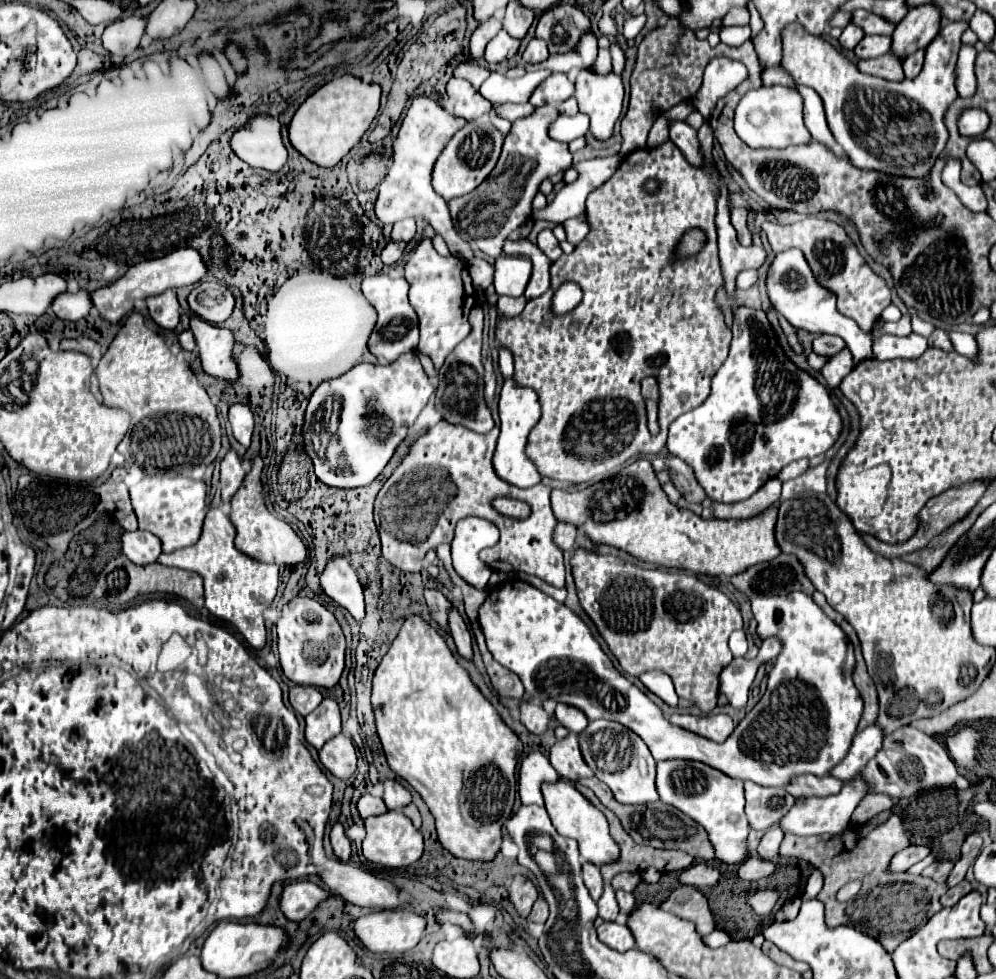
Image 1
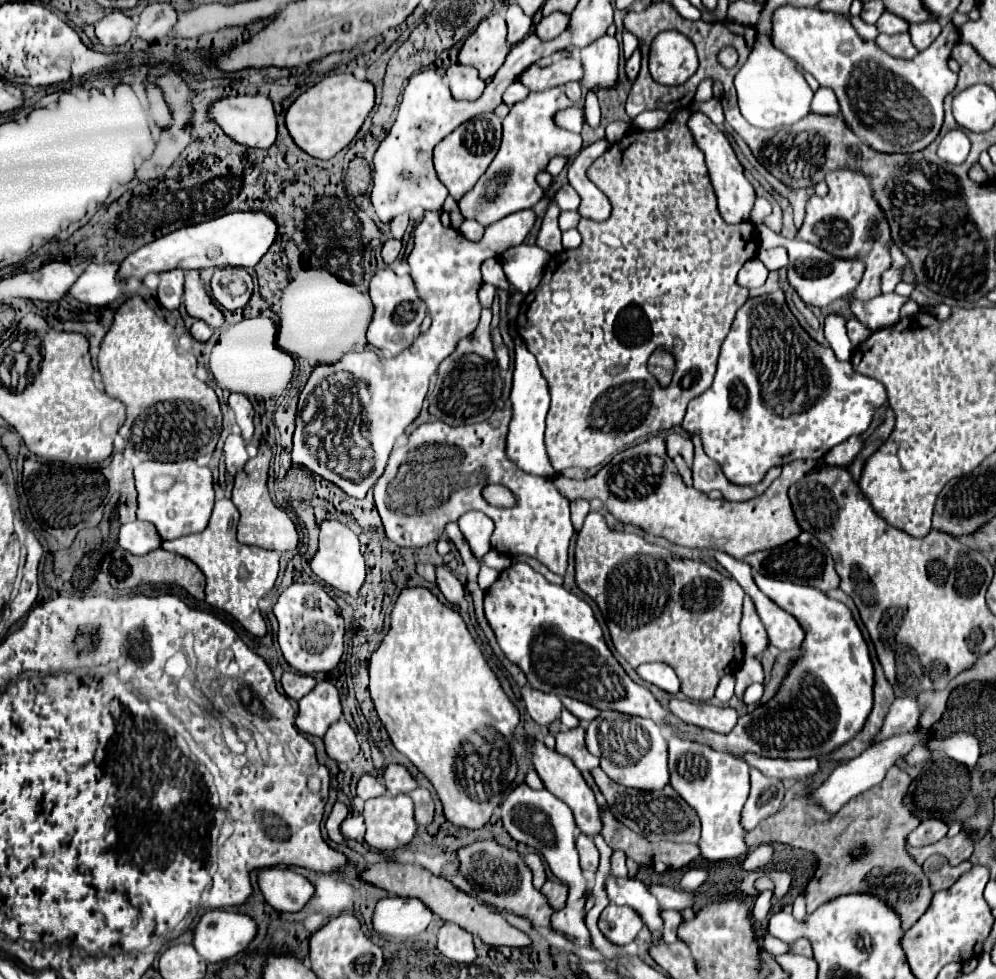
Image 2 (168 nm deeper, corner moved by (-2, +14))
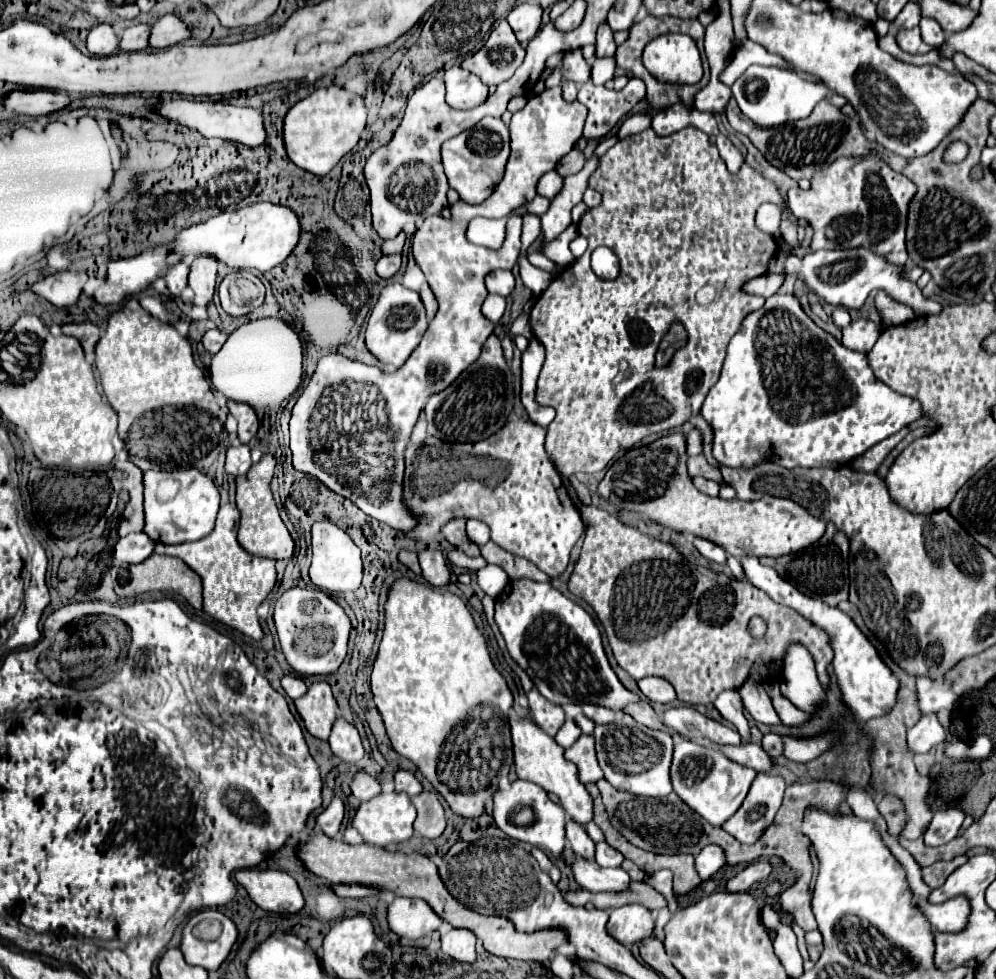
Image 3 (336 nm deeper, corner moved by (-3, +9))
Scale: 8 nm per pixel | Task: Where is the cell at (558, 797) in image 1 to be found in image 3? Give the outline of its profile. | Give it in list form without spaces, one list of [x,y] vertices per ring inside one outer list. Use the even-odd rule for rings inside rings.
[[[514,719],[512,723],[512,743],[514,743],[514,765],[518,779],[528,779],[532,783],[538,783],[548,793],[554,793],[560,797],[560,803],[570,819],[574,819],[580,825],[586,825],[592,821],[592,797],[586,791],[586,787],[578,781],[578,769],[574,763],[564,759],[564,747],[560,747],[554,737],[544,733],[532,719]]]

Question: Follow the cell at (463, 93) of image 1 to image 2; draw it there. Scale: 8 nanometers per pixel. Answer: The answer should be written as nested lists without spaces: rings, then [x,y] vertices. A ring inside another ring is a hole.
[[[463,64],[449,66],[447,82],[449,82],[451,94],[457,100],[477,100],[485,88],[485,82],[477,76],[477,70]]]

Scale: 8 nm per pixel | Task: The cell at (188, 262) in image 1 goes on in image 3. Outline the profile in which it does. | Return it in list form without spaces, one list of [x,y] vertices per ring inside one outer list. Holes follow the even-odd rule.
[[[266,201],[248,205],[238,211],[224,211],[204,223],[184,229],[172,241],[172,251],[178,255],[210,253],[218,261],[224,261],[234,269],[256,269],[264,273],[290,257],[290,253],[298,245],[300,231],[300,219],[292,209]]]

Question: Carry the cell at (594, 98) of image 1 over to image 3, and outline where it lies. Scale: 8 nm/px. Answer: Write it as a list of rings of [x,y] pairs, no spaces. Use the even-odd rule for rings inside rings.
[[[608,23],[600,25],[598,37],[596,37],[596,57],[612,57],[616,53],[616,43],[614,43],[614,33],[608,29]]]

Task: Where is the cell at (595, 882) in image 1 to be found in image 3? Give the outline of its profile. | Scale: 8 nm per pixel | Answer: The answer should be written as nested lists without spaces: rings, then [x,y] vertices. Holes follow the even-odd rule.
[[[568,821],[566,825],[566,837],[572,843],[572,849],[578,857],[584,859],[594,859],[594,841],[588,837],[582,825],[576,825],[574,821]]]

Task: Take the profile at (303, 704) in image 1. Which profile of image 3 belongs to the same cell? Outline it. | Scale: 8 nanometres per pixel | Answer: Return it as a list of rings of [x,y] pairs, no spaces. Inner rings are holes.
[[[284,675],[282,677],[282,687],[284,687],[286,695],[292,697],[292,699],[298,699],[308,691],[308,685],[304,683],[304,679],[296,677],[296,675]]]

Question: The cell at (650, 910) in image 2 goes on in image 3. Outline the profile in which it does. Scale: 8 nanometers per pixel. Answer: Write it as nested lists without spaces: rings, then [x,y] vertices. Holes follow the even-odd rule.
[[[576,857],[576,861],[572,861],[572,873],[576,883],[592,893],[624,891],[630,883],[630,877],[622,867],[604,869],[596,865],[596,861],[582,861],[582,857]]]

